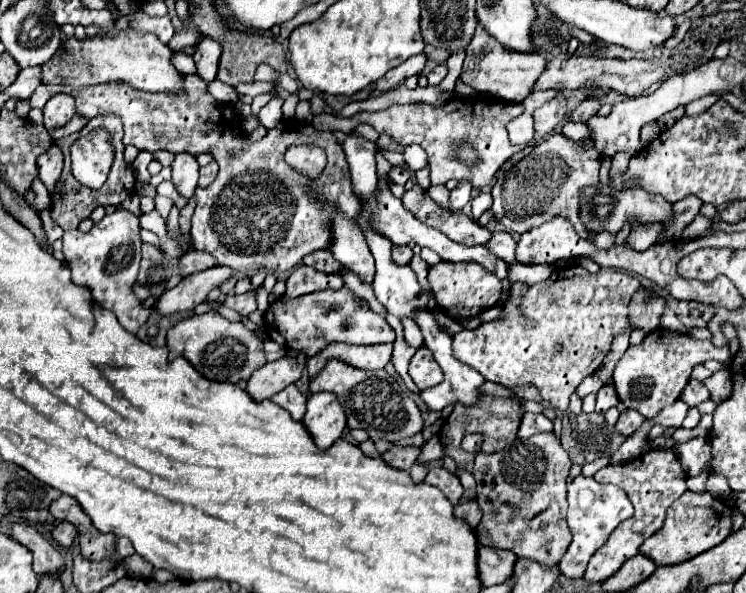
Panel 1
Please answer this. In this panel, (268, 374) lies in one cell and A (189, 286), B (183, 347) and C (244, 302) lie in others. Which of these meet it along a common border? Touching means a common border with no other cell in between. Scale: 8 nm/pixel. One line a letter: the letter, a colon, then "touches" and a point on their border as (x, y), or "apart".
A: apart
B: touches (256, 369)
C: apart

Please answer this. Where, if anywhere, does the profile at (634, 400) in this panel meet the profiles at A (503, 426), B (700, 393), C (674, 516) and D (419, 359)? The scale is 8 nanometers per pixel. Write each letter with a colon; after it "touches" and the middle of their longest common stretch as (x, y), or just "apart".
A: apart
B: touches (683, 388)
C: apart
D: apart

